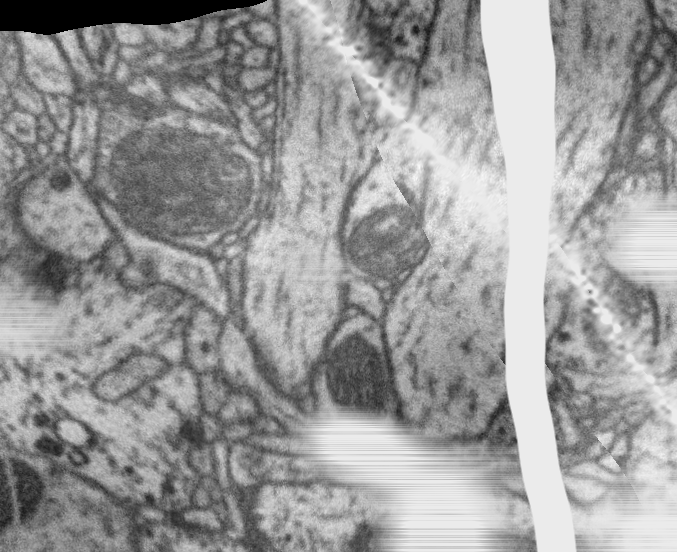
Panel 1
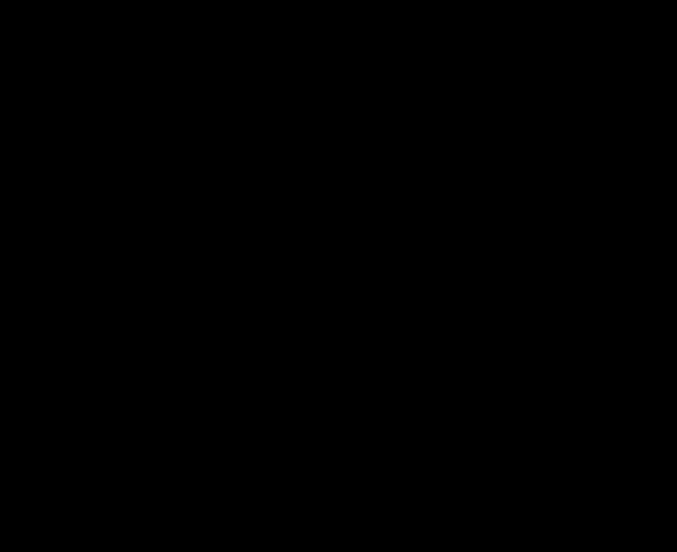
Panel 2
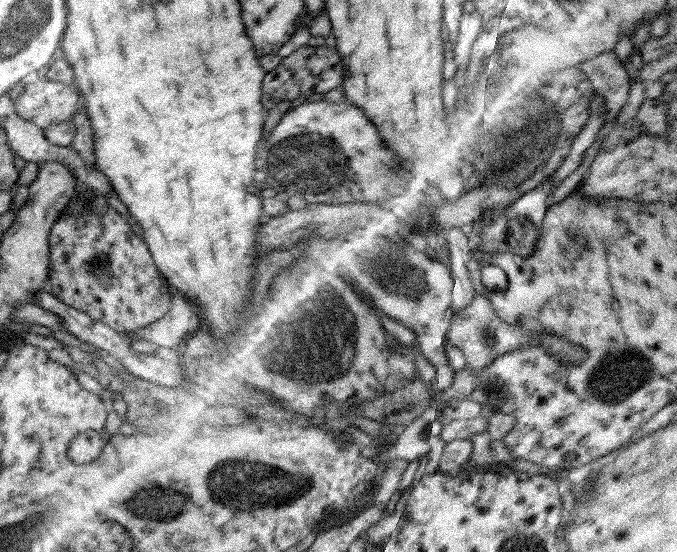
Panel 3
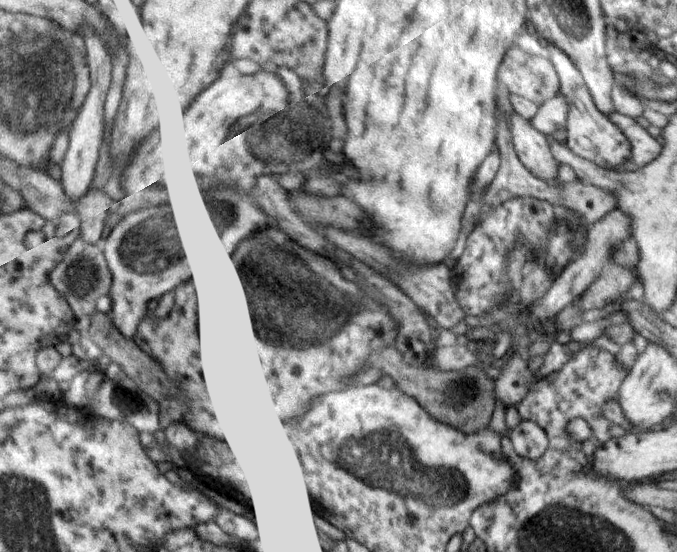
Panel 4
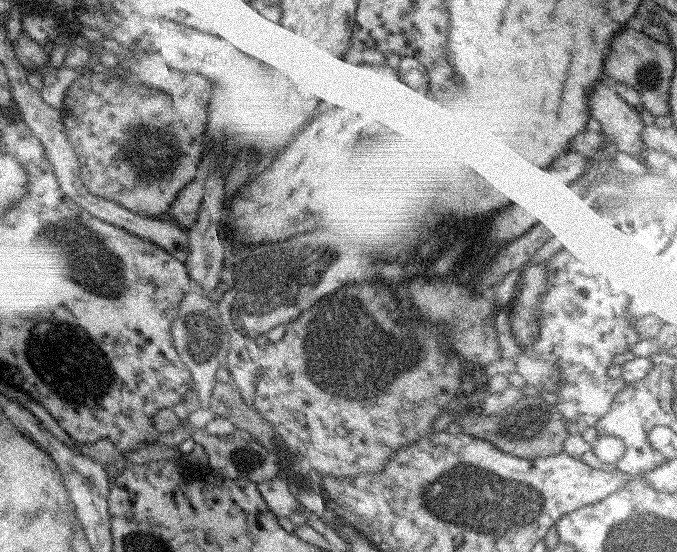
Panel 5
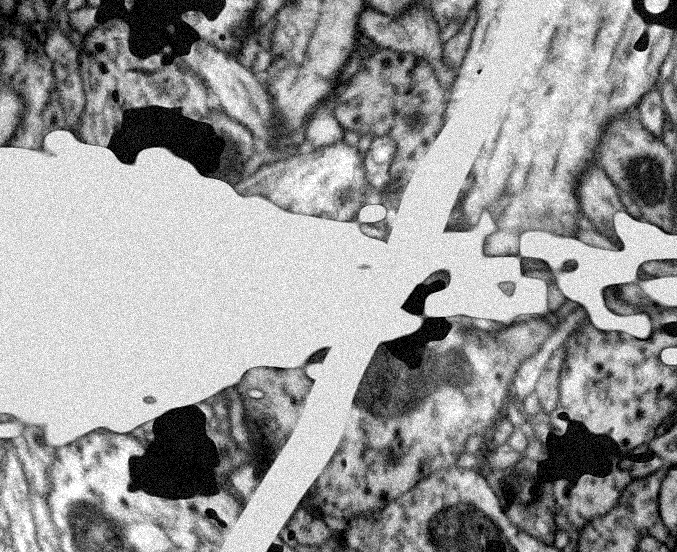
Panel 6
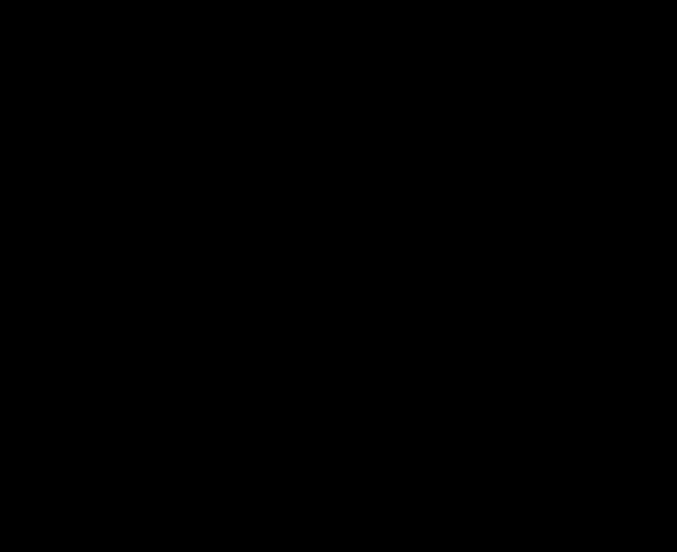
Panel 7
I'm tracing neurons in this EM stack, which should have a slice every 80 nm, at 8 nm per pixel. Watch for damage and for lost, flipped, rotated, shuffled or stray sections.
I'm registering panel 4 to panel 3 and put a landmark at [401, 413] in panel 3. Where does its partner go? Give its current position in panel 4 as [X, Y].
[154, 384]

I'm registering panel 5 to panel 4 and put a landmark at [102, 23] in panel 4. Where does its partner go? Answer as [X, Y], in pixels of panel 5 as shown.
[223, 53]

